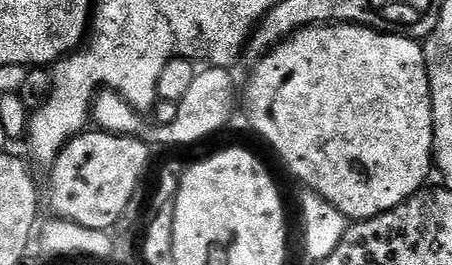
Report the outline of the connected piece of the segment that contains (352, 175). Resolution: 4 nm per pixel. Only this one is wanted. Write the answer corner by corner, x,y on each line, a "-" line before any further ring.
329,24
326,26
305,26
291,34
284,41
279,42
278,45
265,54
263,58
255,63
256,66
252,70
252,75
248,78
248,87
242,90
242,102
248,105
248,122
269,142
270,145
276,149
276,154
282,161
288,165
288,170
301,182
304,188
316,193
320,197
324,197
326,201
334,206
338,212
344,214
346,219
361,222
367,218
378,216
382,212
390,212
390,208
398,208
398,204
402,204
410,196
414,196
417,192
425,189
428,178
428,173
431,175
434,170
434,163
432,160
432,93
430,92
430,80
428,79
428,69
426,68
426,60
424,59
423,45
417,39
405,38
402,34
383,34
381,30
372,30
368,26
357,26
355,24

